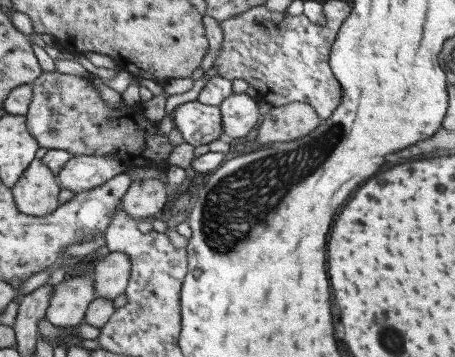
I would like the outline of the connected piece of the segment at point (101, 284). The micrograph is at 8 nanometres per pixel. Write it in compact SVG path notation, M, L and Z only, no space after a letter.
M110 251L96 264L94 276L96 297L114 300L124 293L129 283L131 262L123 252Z

